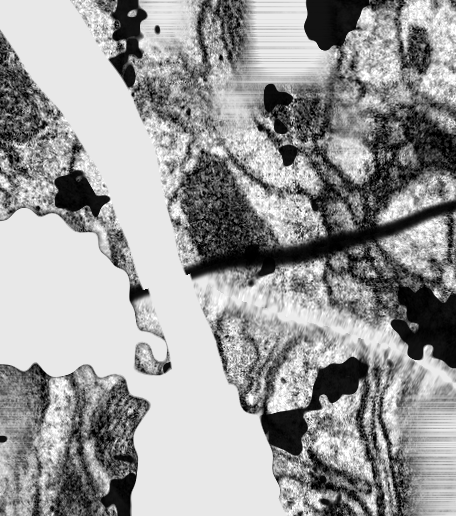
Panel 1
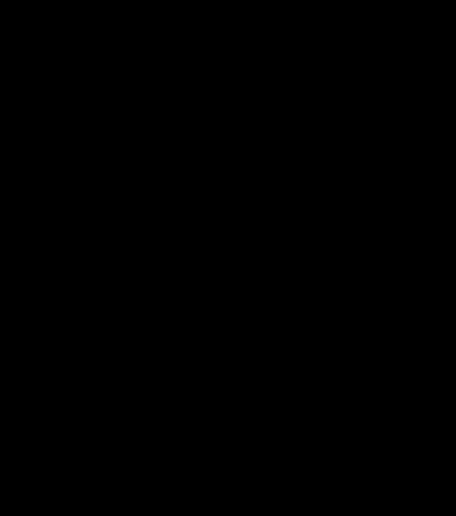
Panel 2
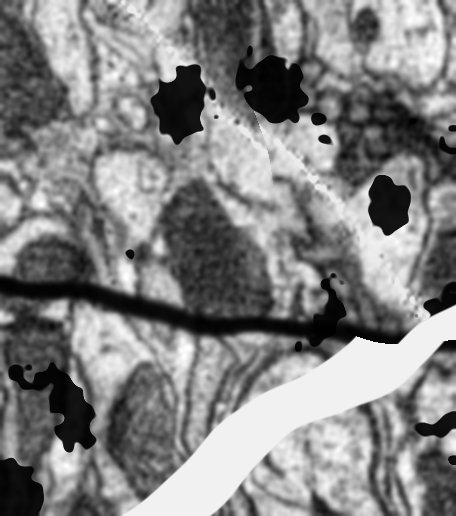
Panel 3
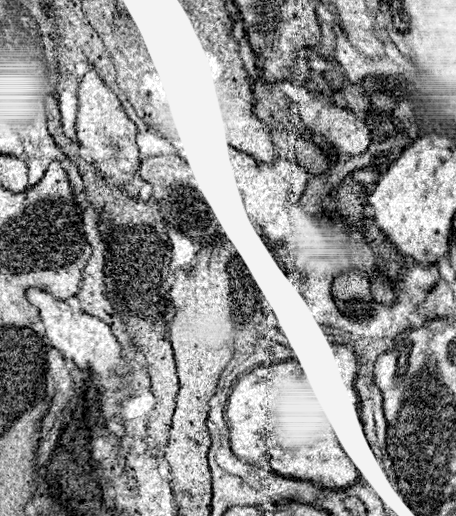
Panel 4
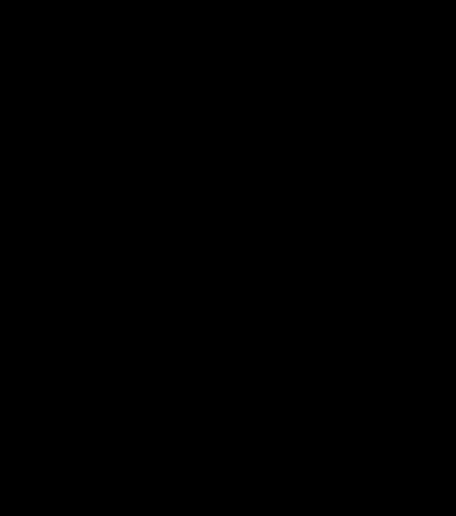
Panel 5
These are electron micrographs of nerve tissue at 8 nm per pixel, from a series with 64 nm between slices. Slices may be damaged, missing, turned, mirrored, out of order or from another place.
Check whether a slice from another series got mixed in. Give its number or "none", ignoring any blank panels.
none

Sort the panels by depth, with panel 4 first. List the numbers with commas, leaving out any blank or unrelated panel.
4, 1, 3

